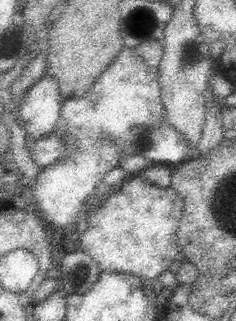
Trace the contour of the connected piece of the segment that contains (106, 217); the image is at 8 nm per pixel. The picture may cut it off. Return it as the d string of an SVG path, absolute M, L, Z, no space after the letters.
M131 178L115 194L103 200L103 206L91 212L89 224L83 234L77 235L77 247L85 251L102 272L131 273L141 279L145 285L152 287L153 280L165 272L176 259L180 258L178 247L178 226L183 210L183 199L171 187L157 186L143 178Z

